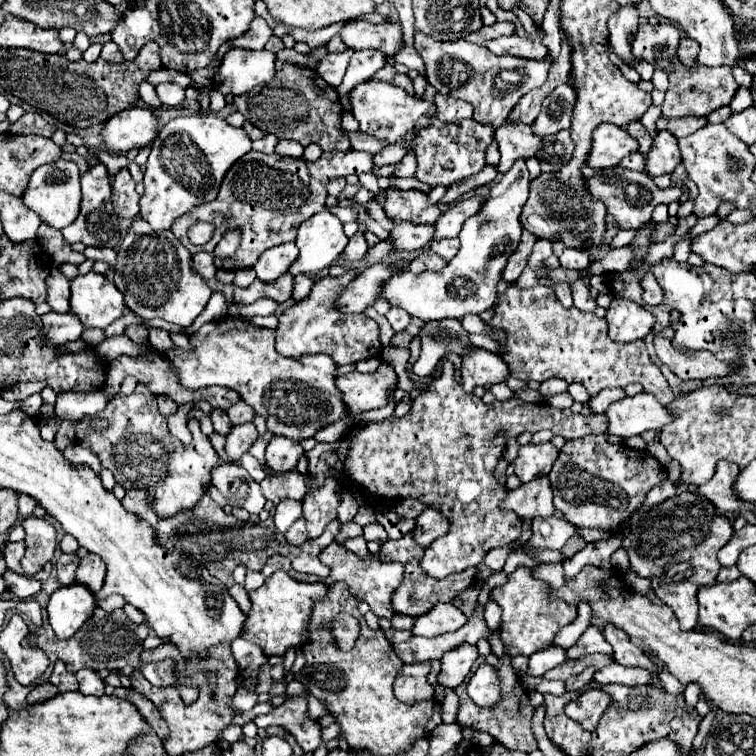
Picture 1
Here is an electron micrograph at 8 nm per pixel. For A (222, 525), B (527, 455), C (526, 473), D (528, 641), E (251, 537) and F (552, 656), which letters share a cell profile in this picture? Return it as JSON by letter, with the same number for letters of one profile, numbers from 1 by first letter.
{"A":1,"B":2,"C":2,"D":3,"E":1,"F":4}

